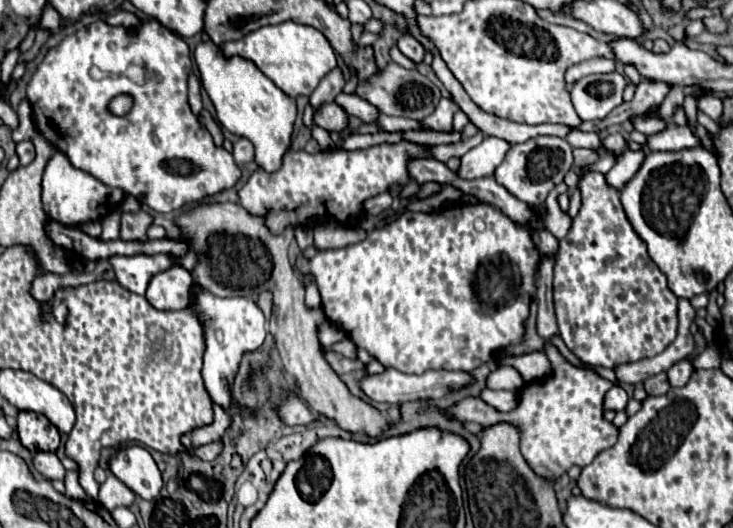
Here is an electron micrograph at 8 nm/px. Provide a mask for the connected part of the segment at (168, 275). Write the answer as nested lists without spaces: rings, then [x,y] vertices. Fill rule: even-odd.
[[[174,265],[158,275],[152,277],[146,299],[150,301],[152,307],[162,309],[162,311],[176,311],[176,309],[186,309],[188,303],[188,293],[192,287],[192,275],[180,265]]]

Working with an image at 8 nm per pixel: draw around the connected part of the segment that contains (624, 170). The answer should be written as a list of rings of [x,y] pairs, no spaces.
[[[626,151],[626,155],[622,155],[622,159],[618,159],[618,163],[614,163],[614,167],[606,173],[606,181],[612,187],[622,189],[638,171],[642,159],[644,159],[644,151]]]

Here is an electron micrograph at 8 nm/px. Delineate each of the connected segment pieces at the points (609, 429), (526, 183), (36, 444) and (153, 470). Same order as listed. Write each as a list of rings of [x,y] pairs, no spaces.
[[[552,343],[544,345],[544,353],[552,365],[552,373],[548,377],[526,383],[520,389],[518,405],[512,411],[502,413],[480,401],[480,397],[466,397],[448,409],[442,409],[442,413],[448,419],[474,421],[480,425],[498,423],[504,419],[518,425],[522,431],[522,453],[526,461],[534,465],[538,475],[550,475],[558,479],[572,465],[590,465],[598,453],[616,443],[618,427],[604,419],[604,395],[614,383],[600,377],[594,369],[572,365]]]
[[[536,137],[528,139],[526,143],[512,145],[506,153],[502,165],[496,169],[494,179],[504,185],[514,197],[528,203],[530,207],[538,207],[544,203],[546,195],[562,183],[564,175],[570,171],[572,163],[572,147],[566,143],[566,139],[560,137]]]
[[[22,411],[18,415],[18,437],[30,451],[56,451],[60,445],[58,429],[34,411]]]
[[[140,445],[120,449],[110,459],[110,471],[142,499],[156,499],[162,489],[158,467],[152,455]]]

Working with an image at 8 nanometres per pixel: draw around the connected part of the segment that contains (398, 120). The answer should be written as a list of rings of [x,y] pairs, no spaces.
[[[380,115],[378,125],[384,131],[420,131],[422,129],[422,121],[416,119],[408,119],[408,117],[390,117],[390,115]]]

